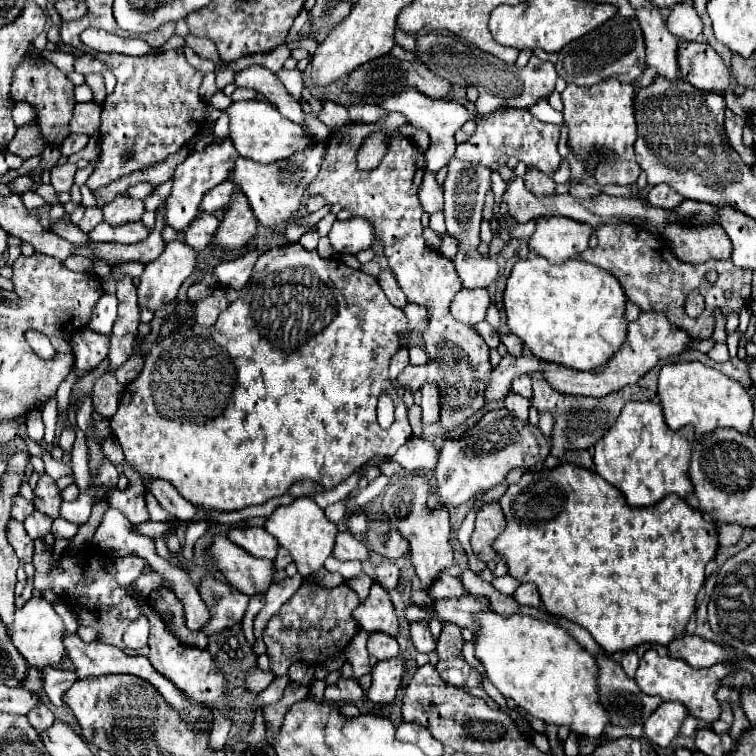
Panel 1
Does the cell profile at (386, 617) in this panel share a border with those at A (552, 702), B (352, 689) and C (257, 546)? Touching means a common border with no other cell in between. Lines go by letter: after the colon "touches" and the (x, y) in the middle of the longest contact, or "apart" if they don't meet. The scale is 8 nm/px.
A: apart
B: apart
C: apart

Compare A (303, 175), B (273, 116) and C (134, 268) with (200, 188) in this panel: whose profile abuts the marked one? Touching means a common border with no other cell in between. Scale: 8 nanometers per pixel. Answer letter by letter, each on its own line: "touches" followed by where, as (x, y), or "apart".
A: touches (234, 166)
B: touches (233, 146)
C: apart

